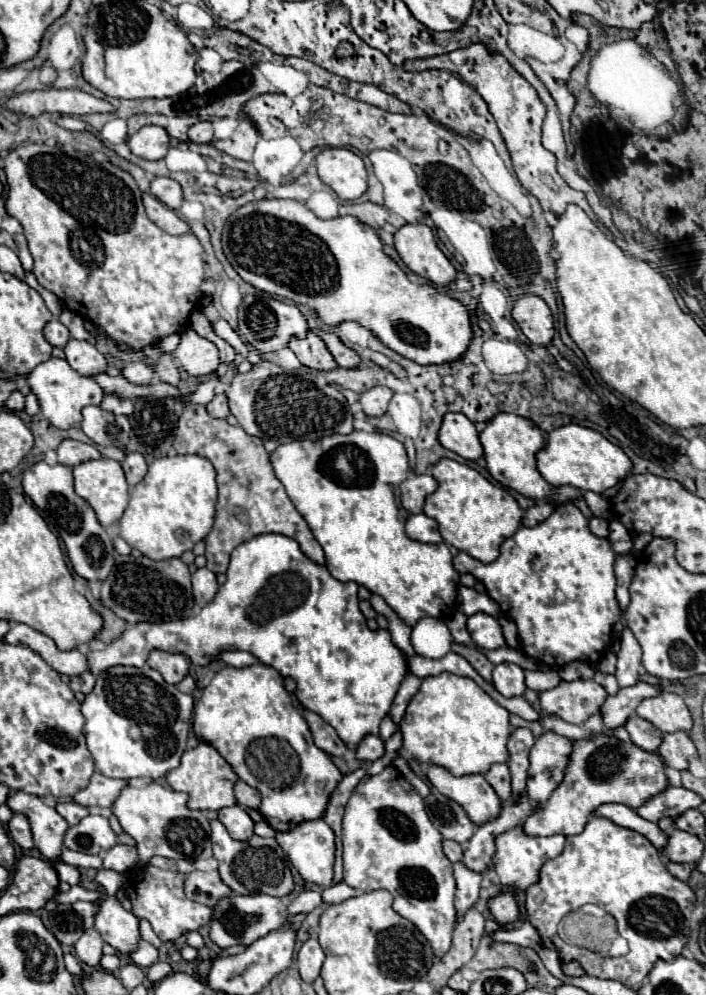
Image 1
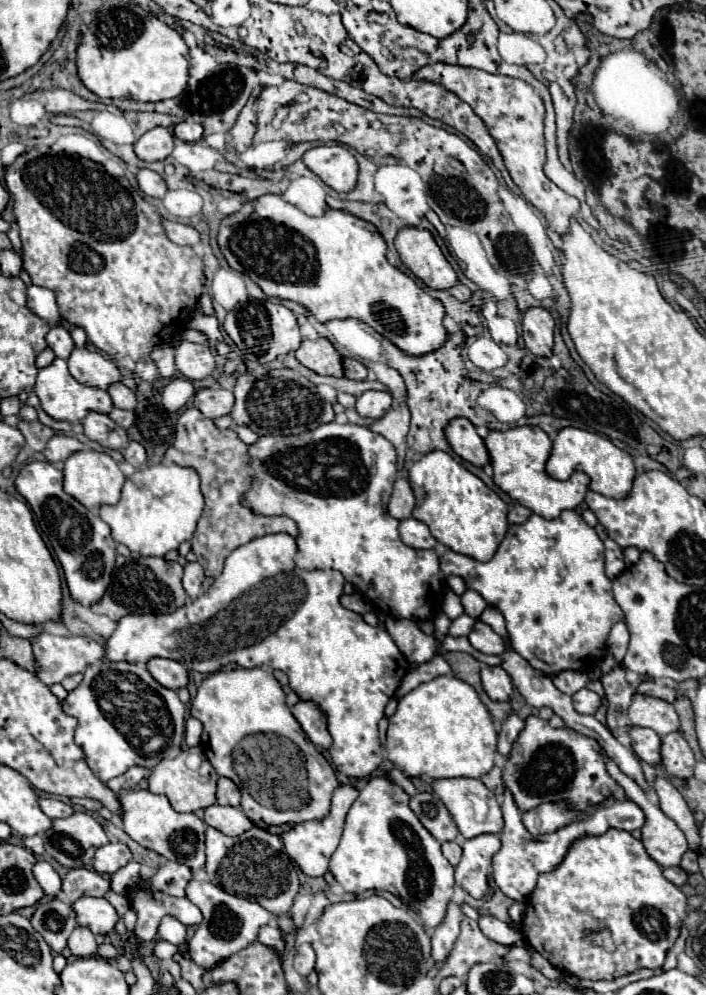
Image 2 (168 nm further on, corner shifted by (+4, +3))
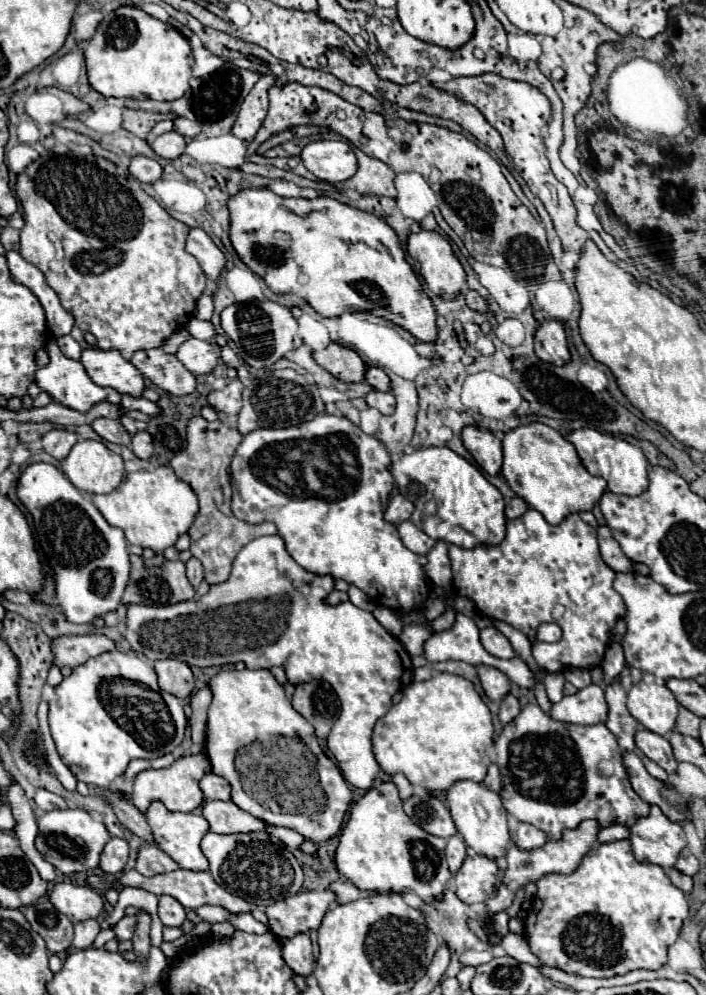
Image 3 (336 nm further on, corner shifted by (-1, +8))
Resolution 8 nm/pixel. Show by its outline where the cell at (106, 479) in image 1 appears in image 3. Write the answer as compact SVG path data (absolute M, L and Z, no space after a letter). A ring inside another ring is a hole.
M79 439L63 461L69 481L89 495L111 493L125 477L123 459L101 441Z

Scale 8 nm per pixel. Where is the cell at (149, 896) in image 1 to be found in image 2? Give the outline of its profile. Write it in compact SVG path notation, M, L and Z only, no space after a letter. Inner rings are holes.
M150 874L142 876L140 884L130 892L130 906L138 916L134 936L138 940L156 940L158 926L164 916L174 916L184 926L200 924L202 912L188 898L174 898L150 886Z

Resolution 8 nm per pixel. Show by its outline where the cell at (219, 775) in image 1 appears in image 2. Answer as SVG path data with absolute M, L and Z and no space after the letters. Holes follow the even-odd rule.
M200 746L186 748L176 758L164 758L154 768L148 782L150 782L148 790L154 794L168 796L168 800L176 812L196 812L198 808L208 808L216 802L218 774L216 774L214 766L210 766L210 760L206 758L206 754Z

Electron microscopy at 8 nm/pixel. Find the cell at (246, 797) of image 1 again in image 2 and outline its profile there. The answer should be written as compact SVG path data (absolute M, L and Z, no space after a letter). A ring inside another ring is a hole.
M220 778L218 780L218 792L216 792L216 798L218 798L218 804L222 806L240 806L240 790L234 782L230 782L230 778Z

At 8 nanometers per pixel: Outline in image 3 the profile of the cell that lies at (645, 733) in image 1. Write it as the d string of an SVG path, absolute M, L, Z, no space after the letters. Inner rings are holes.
M639 731L635 735L635 743L643 755L647 755L651 761L655 761L669 775L673 775L677 771L677 761L673 757L673 751L671 751L671 745L667 739L663 739L657 733L651 733L651 731Z

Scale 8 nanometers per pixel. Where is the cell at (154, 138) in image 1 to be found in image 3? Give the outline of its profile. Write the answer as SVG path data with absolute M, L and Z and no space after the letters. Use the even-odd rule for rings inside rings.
M175 131L163 133L163 135L159 135L157 139L151 141L153 151L159 157L163 157L163 159L177 159L177 157L181 157L183 151L185 151L185 145L187 145L185 137L179 135L179 133L175 133Z

